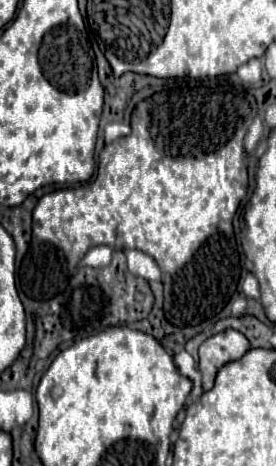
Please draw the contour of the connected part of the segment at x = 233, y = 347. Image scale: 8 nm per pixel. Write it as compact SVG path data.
M232 328L204 340L200 346L200 372L202 372L204 390L210 390L214 386L216 372L224 364L242 358L248 348L250 342L246 340L246 336L242 336L242 332Z

